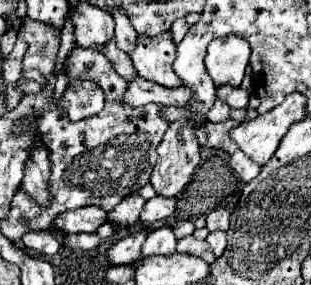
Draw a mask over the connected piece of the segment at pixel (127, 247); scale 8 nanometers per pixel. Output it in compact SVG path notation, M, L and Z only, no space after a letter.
M135 232L135 234L129 234L125 238L121 238L119 242L115 242L109 250L107 250L107 260L109 264L113 266L121 266L121 264L131 264L139 258L139 252L141 252L141 246L143 246L143 240L147 238L145 232Z

